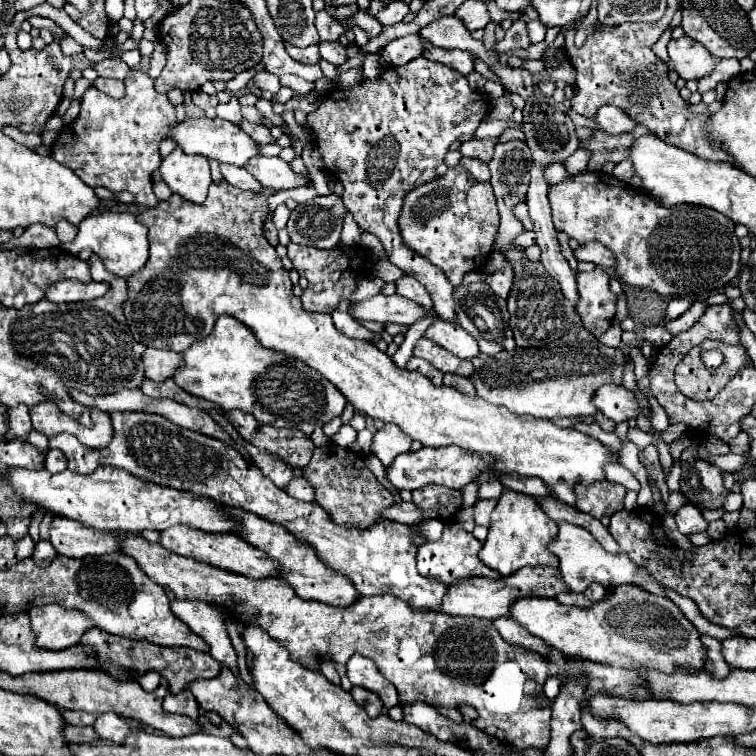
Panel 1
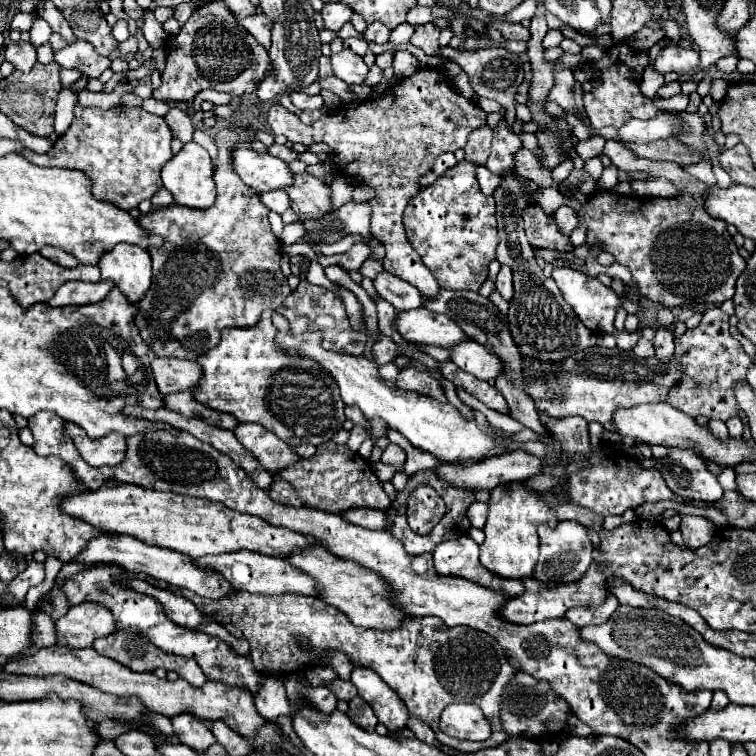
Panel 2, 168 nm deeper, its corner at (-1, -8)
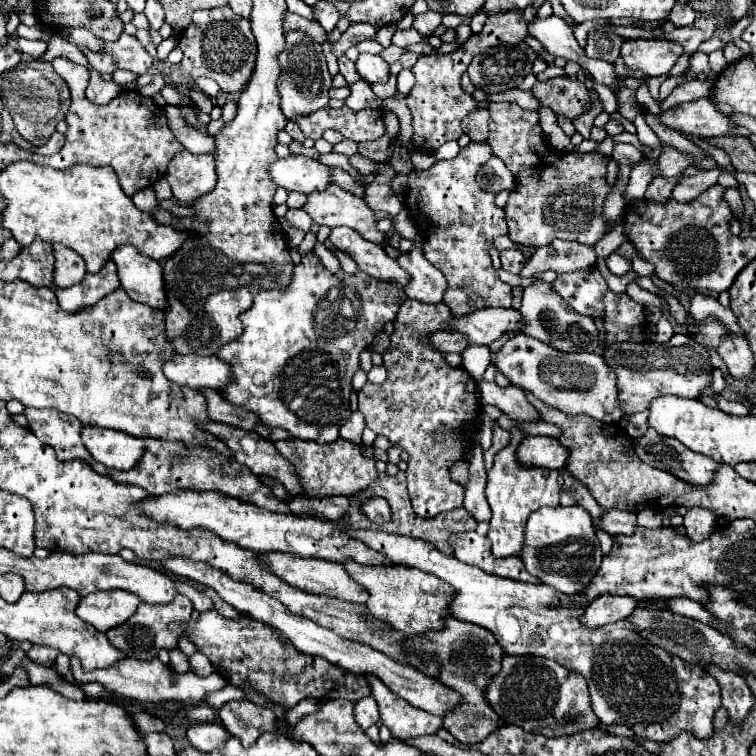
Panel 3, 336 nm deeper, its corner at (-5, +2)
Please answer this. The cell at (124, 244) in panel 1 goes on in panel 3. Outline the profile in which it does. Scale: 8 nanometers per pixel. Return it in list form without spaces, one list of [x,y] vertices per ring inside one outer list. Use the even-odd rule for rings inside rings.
[[[130,244],[118,246],[110,258],[118,266],[120,284],[132,300],[164,310],[164,282],[158,260],[144,256]]]

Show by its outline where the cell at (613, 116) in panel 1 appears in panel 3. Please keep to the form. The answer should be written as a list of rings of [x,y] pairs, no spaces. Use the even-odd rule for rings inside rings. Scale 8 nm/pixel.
[[[708,98],[678,104],[676,108],[664,110],[658,114],[658,120],[672,130],[680,130],[688,136],[702,136],[702,138],[724,136],[734,126],[726,118],[726,114],[718,112],[712,106]]]

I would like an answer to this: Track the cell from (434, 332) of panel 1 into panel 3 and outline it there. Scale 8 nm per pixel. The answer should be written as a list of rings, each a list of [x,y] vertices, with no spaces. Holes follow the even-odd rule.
[[[516,334],[492,354],[494,366],[518,388],[532,392],[544,404],[564,414],[588,414],[600,422],[618,422],[624,414],[616,408],[616,378],[608,376],[604,358],[592,352],[560,352],[526,334]]]

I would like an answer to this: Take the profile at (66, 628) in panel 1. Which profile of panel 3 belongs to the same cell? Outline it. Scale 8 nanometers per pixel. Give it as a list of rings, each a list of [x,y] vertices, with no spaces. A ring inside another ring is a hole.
[[[106,590],[82,596],[76,606],[76,616],[92,624],[100,632],[108,632],[114,626],[120,626],[128,620],[142,600],[130,592]]]

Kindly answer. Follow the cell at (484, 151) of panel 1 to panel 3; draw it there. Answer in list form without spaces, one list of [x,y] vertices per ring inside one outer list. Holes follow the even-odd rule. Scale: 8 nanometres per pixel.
[[[478,108],[476,112],[472,112],[464,118],[464,134],[468,134],[472,142],[486,142],[488,140],[488,122],[490,122],[488,112],[484,108]]]

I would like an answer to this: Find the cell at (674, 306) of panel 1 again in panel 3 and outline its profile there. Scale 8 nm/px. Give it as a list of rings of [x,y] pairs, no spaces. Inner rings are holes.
[[[662,318],[658,324],[656,324],[656,328],[658,328],[658,332],[656,332],[656,340],[660,340],[660,342],[670,340],[670,338],[672,338],[672,334],[674,334],[672,324],[670,324],[668,320],[664,320],[664,318]]]

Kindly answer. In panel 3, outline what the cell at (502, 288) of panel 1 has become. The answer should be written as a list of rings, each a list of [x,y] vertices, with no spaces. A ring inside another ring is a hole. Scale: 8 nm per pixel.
[[[502,250],[500,260],[502,260],[502,268],[510,274],[518,274],[526,264],[526,258],[520,250]]]

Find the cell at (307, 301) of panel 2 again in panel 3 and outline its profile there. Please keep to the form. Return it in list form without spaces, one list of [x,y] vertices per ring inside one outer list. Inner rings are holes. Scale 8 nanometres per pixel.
[[[306,254],[294,268],[290,286],[258,292],[254,306],[248,310],[248,318],[242,316],[242,336],[218,348],[216,356],[230,364],[232,370],[232,382],[228,382],[220,394],[230,404],[248,408],[258,414],[264,424],[284,428],[294,438],[314,440],[320,444],[336,440],[340,426],[352,414],[348,398],[352,392],[352,376],[360,368],[360,352],[372,344],[374,334],[382,330],[388,320],[392,322],[396,318],[404,300],[406,294],[402,288],[396,288],[396,284],[372,280],[372,276],[364,272],[340,272],[336,276],[324,268],[318,256]]]

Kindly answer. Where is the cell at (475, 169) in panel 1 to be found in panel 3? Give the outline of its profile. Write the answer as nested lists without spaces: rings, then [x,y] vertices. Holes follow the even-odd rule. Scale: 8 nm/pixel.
[[[492,156],[476,174],[476,182],[480,184],[480,188],[484,188],[486,192],[498,194],[506,188],[514,188],[516,178],[512,176],[512,172],[508,172],[508,168],[504,166],[504,162],[500,162],[500,158]]]

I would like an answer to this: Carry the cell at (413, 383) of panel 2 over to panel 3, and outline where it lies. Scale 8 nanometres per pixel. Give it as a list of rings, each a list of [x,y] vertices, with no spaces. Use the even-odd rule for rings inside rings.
[[[406,298],[404,304],[398,310],[398,316],[394,320],[394,332],[392,332],[392,348],[390,352],[384,354],[384,366],[388,368],[388,380],[382,386],[376,384],[366,384],[358,392],[358,410],[362,412],[366,426],[374,430],[376,434],[386,436],[392,444],[400,444],[408,454],[408,494],[412,500],[412,508],[418,516],[422,518],[432,518],[438,516],[440,512],[454,510],[462,506],[464,500],[464,488],[456,482],[450,480],[448,476],[448,464],[454,460],[460,460],[464,452],[470,448],[470,430],[474,428],[478,416],[480,416],[480,402],[476,398],[476,382],[464,368],[452,368],[444,362],[442,354],[436,352],[434,348],[428,348],[426,336],[436,331],[450,331],[446,322],[452,318],[450,308],[440,302],[440,304],[422,304],[420,300],[410,300]],[[446,428],[462,428],[460,434],[446,438],[442,442],[436,442],[432,434],[436,430],[446,430]]]

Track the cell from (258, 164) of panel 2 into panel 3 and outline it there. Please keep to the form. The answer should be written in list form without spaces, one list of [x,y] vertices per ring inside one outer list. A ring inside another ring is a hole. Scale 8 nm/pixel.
[[[288,156],[278,158],[268,164],[268,172],[276,186],[296,192],[316,192],[318,188],[326,188],[330,184],[330,172],[328,166],[306,158],[306,156]]]

